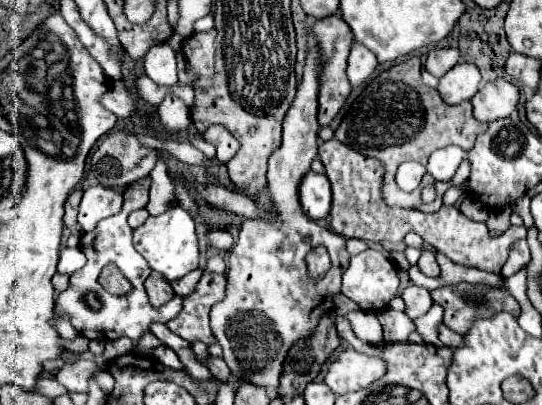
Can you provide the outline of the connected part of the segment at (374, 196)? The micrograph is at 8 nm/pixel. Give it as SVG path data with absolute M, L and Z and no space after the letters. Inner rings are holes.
M336 138L322 142L318 150L318 156L326 168L326 176L332 182L332 210L328 224L334 232L342 234L344 238L360 238L366 242L390 240L398 244L408 232L416 232L422 236L422 240L436 246L438 252L448 256L452 262L476 266L488 272L500 272L504 262L508 260L510 246L526 238L524 226L510 226L502 236L492 238L488 234L486 224L468 220L456 206L442 206L438 212L432 214L398 206L392 208L384 202L382 196L384 166L378 160L358 154L356 150L338 142Z

